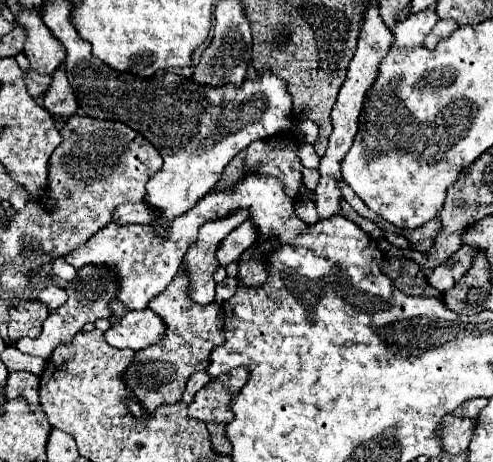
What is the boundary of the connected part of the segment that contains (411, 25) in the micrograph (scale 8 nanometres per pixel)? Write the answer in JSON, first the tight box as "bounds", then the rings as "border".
{"bounds":[393,8,439,48],"border":[[[433,8],[407,16],[403,22],[397,22],[395,28],[393,28],[393,36],[395,36],[393,46],[397,46],[397,48],[417,48],[417,46],[421,46],[437,20],[439,18],[437,18]]]}

